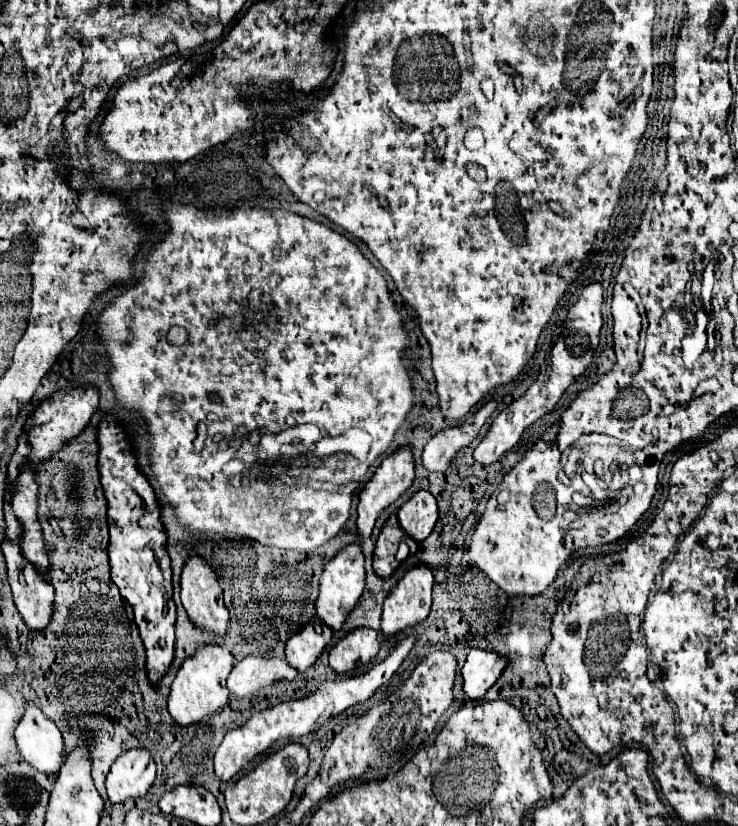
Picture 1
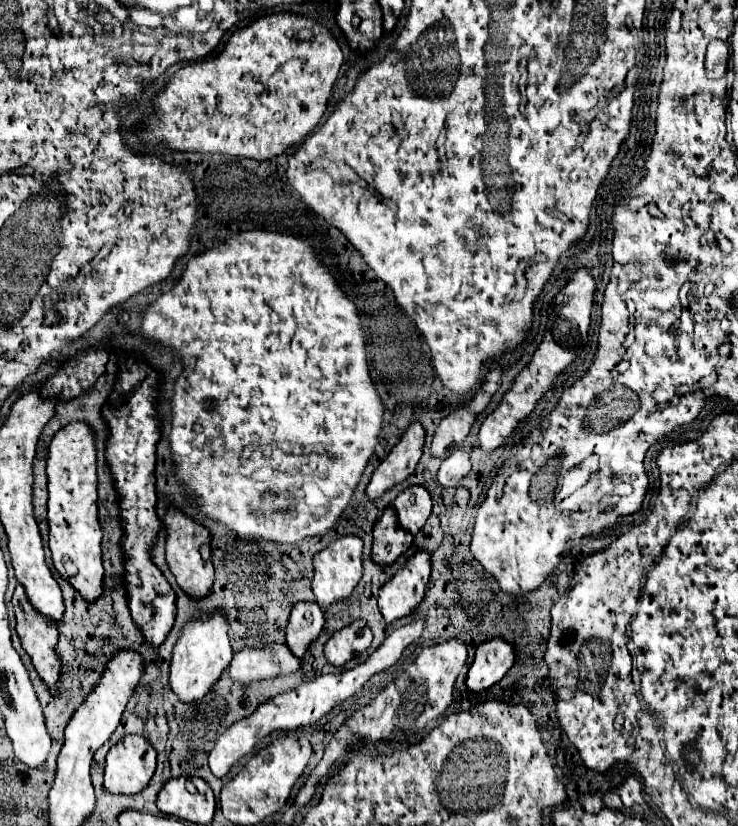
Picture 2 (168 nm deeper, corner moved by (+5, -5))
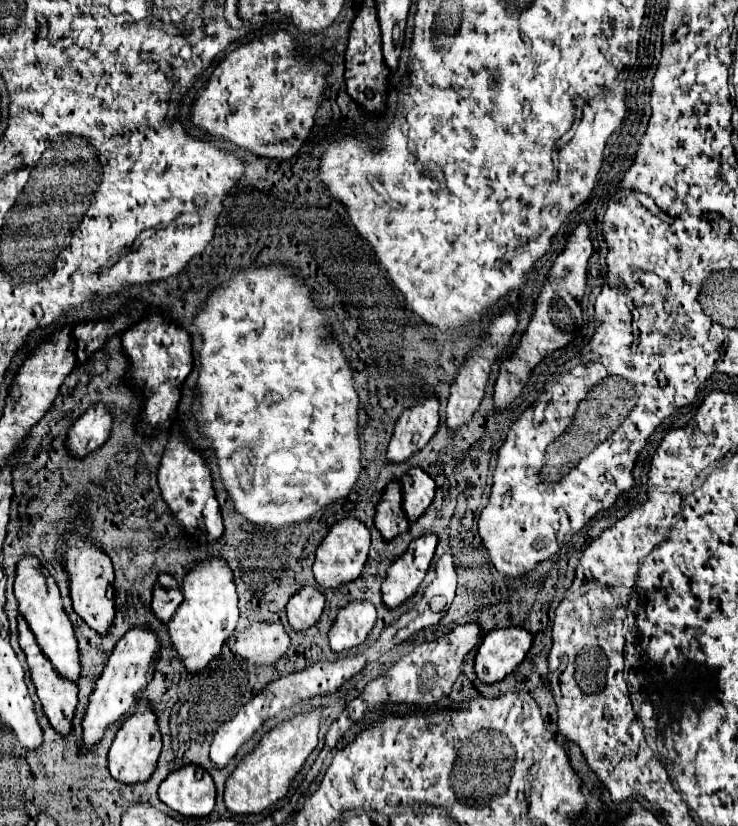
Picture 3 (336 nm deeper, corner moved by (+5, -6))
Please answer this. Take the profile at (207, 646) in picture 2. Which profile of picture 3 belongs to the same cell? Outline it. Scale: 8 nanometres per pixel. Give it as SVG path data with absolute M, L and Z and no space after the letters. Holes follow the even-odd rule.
M207 558L203 564L199 564L185 576L183 596L185 598L177 612L173 614L167 632L171 636L175 652L183 660L185 670L191 676L195 676L201 670L205 670L209 662L221 656L223 646L227 644L239 620L237 592L229 566L225 566L225 562L219 558Z

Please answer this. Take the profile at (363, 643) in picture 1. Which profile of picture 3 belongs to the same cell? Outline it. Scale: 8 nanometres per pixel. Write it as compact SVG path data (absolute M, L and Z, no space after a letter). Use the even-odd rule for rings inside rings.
M351 602L341 608L333 628L329 630L329 644L333 652L345 652L363 644L375 622L375 608L369 602Z

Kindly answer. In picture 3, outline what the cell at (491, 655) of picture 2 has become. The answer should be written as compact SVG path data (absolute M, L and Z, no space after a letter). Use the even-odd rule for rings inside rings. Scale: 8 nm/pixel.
M497 628L487 632L475 656L477 678L485 684L503 680L523 662L531 640L531 634L523 628Z

